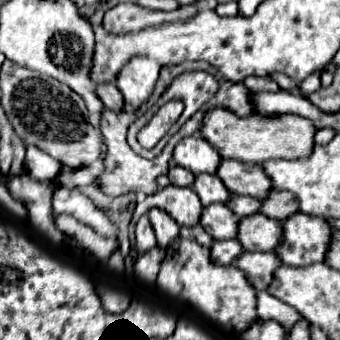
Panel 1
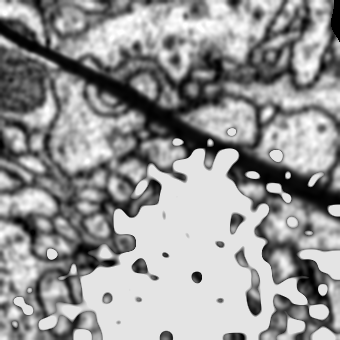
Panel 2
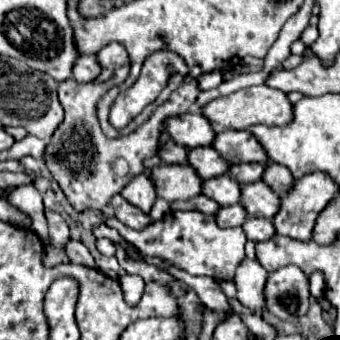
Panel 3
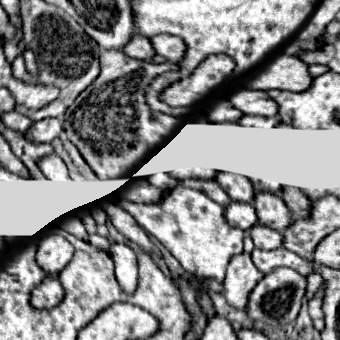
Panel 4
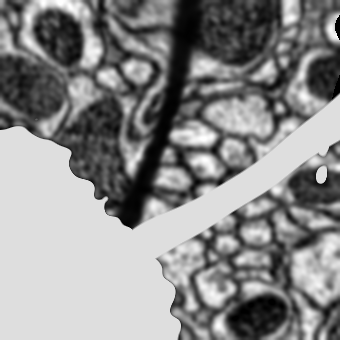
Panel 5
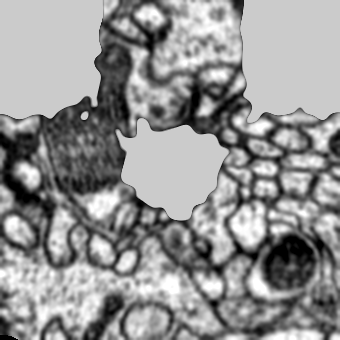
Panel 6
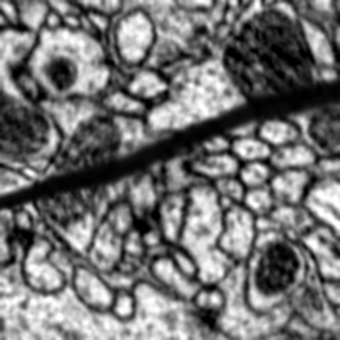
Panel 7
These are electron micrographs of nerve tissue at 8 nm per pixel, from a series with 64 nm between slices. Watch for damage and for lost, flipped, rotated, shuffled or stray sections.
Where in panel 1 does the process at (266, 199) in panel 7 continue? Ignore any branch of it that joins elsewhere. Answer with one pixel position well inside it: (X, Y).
(228, 252)

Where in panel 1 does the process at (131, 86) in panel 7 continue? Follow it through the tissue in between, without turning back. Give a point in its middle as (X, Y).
(139, 80)

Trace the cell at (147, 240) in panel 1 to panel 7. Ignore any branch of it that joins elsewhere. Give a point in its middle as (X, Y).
(171, 215)

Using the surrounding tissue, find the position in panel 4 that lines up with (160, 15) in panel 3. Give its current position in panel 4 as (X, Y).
(216, 13)

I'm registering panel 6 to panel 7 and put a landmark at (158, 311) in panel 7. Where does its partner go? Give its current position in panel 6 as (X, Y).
(155, 273)

